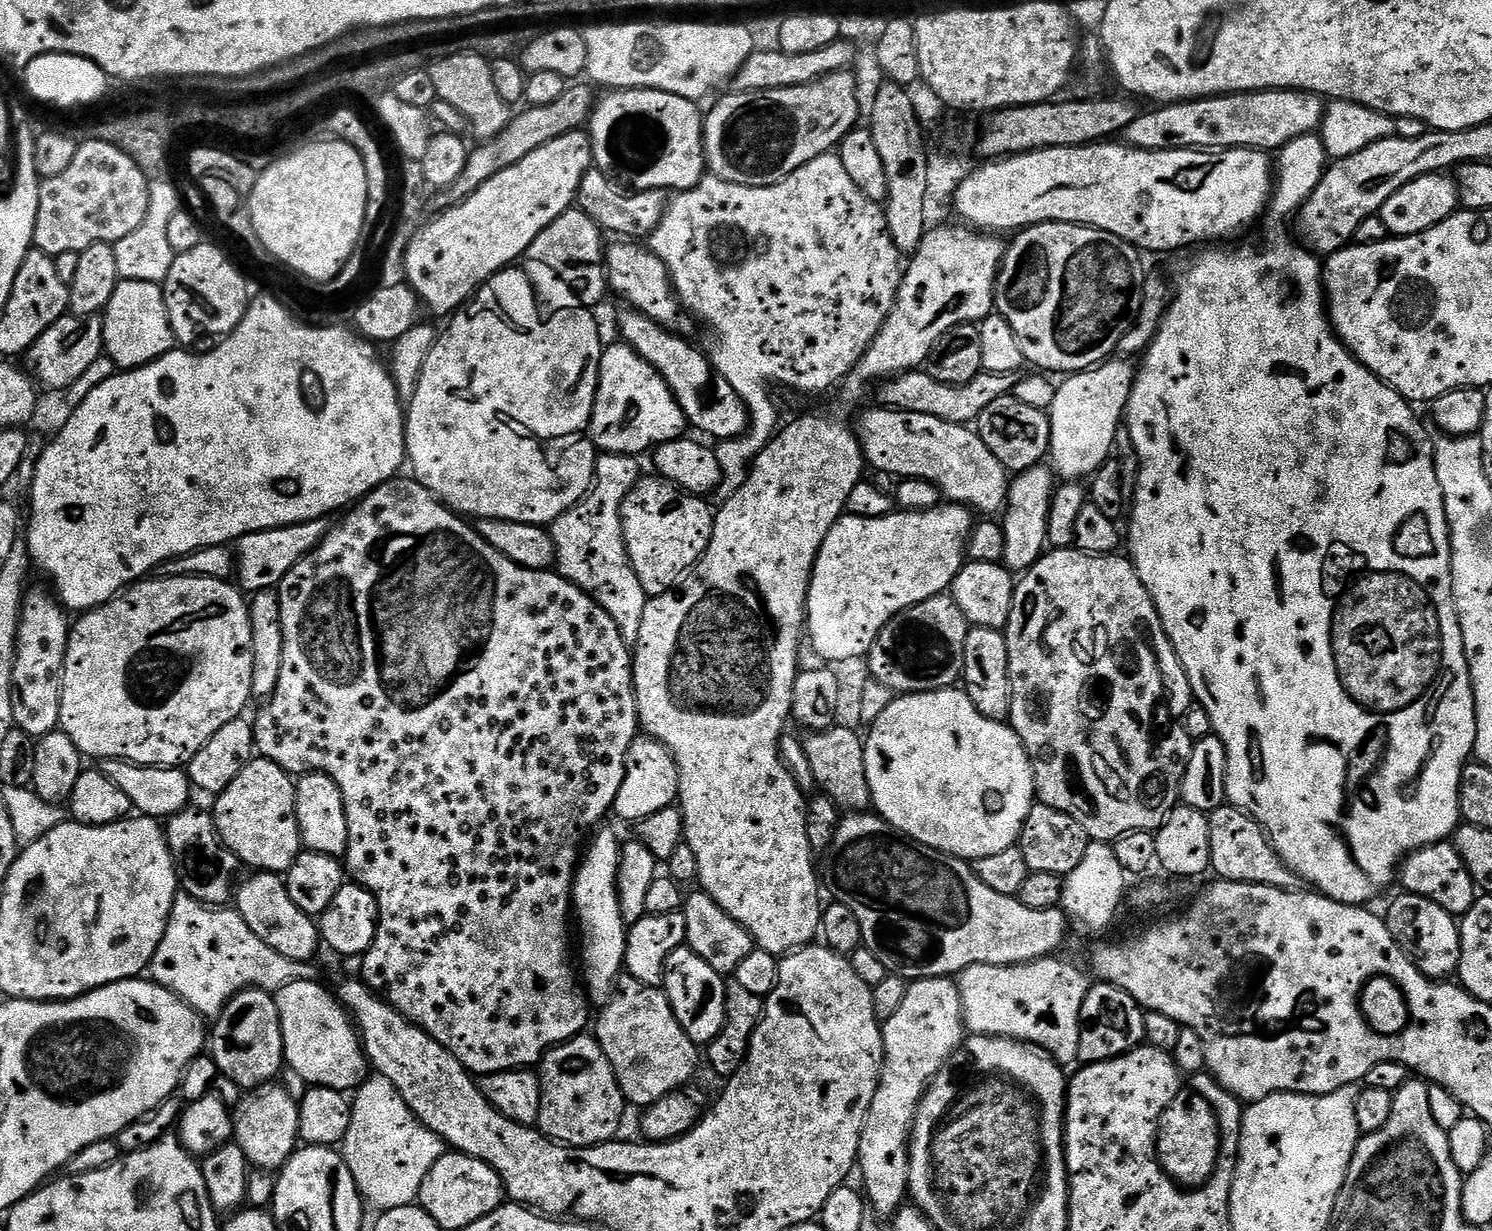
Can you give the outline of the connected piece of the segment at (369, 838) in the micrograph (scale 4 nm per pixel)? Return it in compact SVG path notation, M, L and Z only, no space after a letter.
M397 478L397 479L394 479L394 480L388 480L388 481L387 481L387 482L385 482L385 484L383 484L383 485L382 485L382 486L378 486L378 487L377 487L377 488L376 488L376 489L374 489L374 490L373 490L373 492L372 492L372 493L371 493L371 494L369 494L369 495L368 495L368 496L365 496L365 497L364 497L364 499L363 499L363 500L361 500L361 501L359 501L359 503L357 503L357 504L356 504L356 505L355 505L355 507L353 507L353 508L352 508L352 509L351 509L351 511L349 511L349 512L348 512L348 513L347 513L347 515L348 515L348 514L349 514L349 516L348 516L348 517L346 517L346 518L345 518L345 520L344 520L344 521L342 521L342 522L341 522L341 524L340 524L340 525L338 525L338 526L337 526L337 528L336 528L336 525L335 525L335 526L332 526L332 527L329 527L329 529L328 529L328 532L327 532L327 534L325 534L325 535L324 535L324 541L323 541L323 542L322 542L322 543L320 543L320 545L318 545L318 547L317 547L317 548L315 548L315 549L314 549L314 550L313 550L313 551L312 551L312 552L311 552L311 553L310 553L310 554L306 554L306 558L302 558L302 559L301 559L301 560L299 560L299 561L298 561L298 563L297 563L297 564L296 564L296 565L295 565L295 566L294 566L294 570L290 570L290 574L286 574L286 578L285 578L285 579L284 579L284 580L283 580L283 581L282 581L282 582L281 582L281 584L280 584L280 585L279 585L279 586L278 586L278 591L279 591L279 594L280 594L280 609L281 609L281 610L282 610L282 674L278 674L278 686L277 686L277 687L276 687L276 689L275 689L275 690L274 690L274 694L273 694L273 695L272 695L272 696L270 696L270 697L268 697L268 699L267 699L267 701L266 701L266 703L265 703L265 704L264 704L264 705L263 705L263 707L261 707L261 708L264 708L264 707L265 707L265 708L264 708L264 709L262 709L262 710L261 710L261 712L260 712L260 713L258 713L258 714L257 714L257 716L256 716L256 720L255 720L255 719L254 719L254 727L255 727L255 730L256 730L256 750L257 750L257 753L259 753L259 755L260 755L260 756L261 756L261 757L263 757L263 759L266 759L266 760L269 760L269 761L270 761L270 762L274 762L274 763L275 763L275 764L276 764L276 765L277 765L277 766L278 766L278 767L280 767L280 768L281 768L281 769L282 769L282 770L283 770L283 771L284 771L284 772L286 772L286 773L289 773L289 774L291 774L291 775L292 775L292 776L293 776L293 777L296 777L296 778L299 778L299 777L301 777L301 776L305 776L305 775L306 775L306 774L310 774L310 773L311 773L311 772L321 772L321 773L322 773L322 774L326 774L326 775L327 775L327 776L329 776L329 777L330 777L330 778L334 778L334 782L338 782L338 790L342 790L342 802L343 802L343 803L344 803L344 805L345 805L345 806L346 806L346 818L347 818L347 819L348 819L348 851L347 851L347 853L346 853L346 872L347 872L347 875L348 875L348 876L349 876L349 877L351 877L351 879L352 879L352 880L353 880L353 881L355 881L355 883L357 883L357 884L360 884L360 885L361 885L361 886L363 886L363 887L364 887L364 888L368 888L368 889L369 889L369 890L371 890L371 891L372 891L372 893L373 893L373 894L374 894L374 898L375 898L375 899L376 899L376 901L377 901L377 902L378 902L378 910L379 910L379 911L380 911L380 921L379 921L379 922L378 922L378 930L377 930L377 931L376 931L376 937L375 937L375 938L374 938L374 942L373 942L373 943L372 943L372 945L371 945L371 946L370 946L370 950L369 950L369 951L368 951L368 952L366 952L366 953L364 953L364 955L363 955L363 957L362 957L362 963L364 963L364 976L363 976L363 975L362 975L362 980L363 980L363 983L365 983L365 984L367 984L367 985L368 985L368 987L369 987L369 988L371 988L371 989L372 989L372 991L373 991L373 992L375 992L375 993L377 993L377 994L379 994L379 995L381 995L381 996L383 996L383 997L384 997L384 999L385 999L385 1000L387 1000L387 1001L388 1001L388 1003L390 1003L390 1004L392 1004L392 1005L393 1005L393 1006L394 1006L394 1007L396 1007L396 1008L397 1008L397 1010L399 1010L399 1011L400 1011L400 1013L401 1013L401 1014L403 1014L403 1016L405 1016L405 1018L406 1018L406 1019L408 1019L408 1021L410 1021L410 1022L411 1022L411 1024L417 1024L417 1026L419 1026L419 1028L420 1028L420 1029L422 1029L422 1031L423 1031L423 1032L425 1032L425 1033L426 1033L426 1034L430 1034L430 1038L434 1038L434 1039L435 1039L435 1040L436 1040L436 1041L437 1041L437 1042L439 1042L439 1043L440 1043L440 1045L441 1045L441 1046L442 1046L442 1047L443 1047L443 1048L445 1048L445 1049L446 1049L446 1050L450 1050L450 1054L454 1054L454 1058L458 1058L458 1062L462 1062L462 1066L463 1066L463 1067L464 1067L464 1068L466 1068L466 1069L468 1069L468 1071L469 1071L469 1072L471 1072L471 1073L473 1073L473 1074L475 1074L475 1075L476 1075L476 1076L477 1076L477 1077L480 1077L480 1078L481 1078L481 1077L483 1077L483 1076L490 1076L490 1075L494 1075L494 1074L496 1074L496 1073L497 1073L497 1072L511 1072L511 1071L513 1071L513 1070L524 1070L524 1069L527 1069L527 1068L528 1068L528 1067L529 1067L529 1066L536 1066L536 1065L539 1065L539 1064L540 1064L540 1063L541 1063L541 1061L543 1061L543 1058L544 1058L544 1056L545 1056L545 1055L546 1055L546 1054L547 1054L547 1053L548 1053L548 1052L550 1052L550 1051L552 1051L552 1049L553 1049L553 1048L555 1048L555 1047L556 1047L556 1045L557 1045L557 1044L565 1044L565 1043L566 1043L566 1042L567 1042L567 1040L572 1040L572 1039L574 1039L574 1038L575 1038L575 1037L576 1037L576 1036L578 1036L578 1035L581 1035L581 1033L583 1033L583 1032L584 1032L584 1031L585 1031L585 1029L587 1029L587 1028L584 1028L584 1027L586 1027L586 1026L587 1026L587 1024L588 1024L588 1027L589 1027L589 1024L590 1024L590 1016L589 1016L589 1020L588 1020L588 1008L589 1008L589 1009L590 1009L590 1001L589 1001L589 999L588 999L588 997L587 997L587 995L586 995L586 992L585 992L585 989L584 989L584 988L583 988L583 987L582 987L582 984L581 984L581 981L580 981L580 980L579 980L579 979L578 979L578 972L577 972L577 969L576 969L576 972L575 972L575 970L574 970L574 969L572 969L572 960L571 960L571 958L570 958L570 957L568 957L568 920L569 920L569 924L570 924L570 913L571 913L571 912L572 912L572 911L573 911L573 906L572 906L572 881L573 881L573 880L575 880L575 879L576 879L576 870L577 870L577 867L578 867L578 865L579 865L579 863L580 863L580 861L581 861L581 859L582 859L582 849L583 849L583 848L584 848L584 847L585 847L585 844L586 844L586 841L587 841L587 840L588 840L588 839L589 839L589 837L591 837L591 836L592 836L592 835L593 835L593 832L594 832L594 830L596 830L596 829L599 829L599 828L600 828L600 827L601 827L601 825L603 825L603 824L600 824L600 823L602 823L602 822L603 822L603 820L604 820L604 815L606 815L606 814L607 814L607 812L609 812L609 813L611 813L611 812L612 812L612 811L613 811L613 809L615 809L615 807L616 807L616 799L617 799L617 798L618 798L618 790L619 790L619 788L620 788L620 787L622 787L622 778L623 778L623 777L624 777L624 755L625 755L625 754L626 754L626 750L630 750L630 746L631 746L631 745L632 745L632 743L634 743L634 742L635 742L635 740L636 740L636 737L637 737L637 735L638 735L638 729L639 729L639 728L640 728L640 715L639 715L639 714L638 714L638 706L637 706L637 705L636 705L636 691L635 691L635 690L634 690L634 689L632 689L632 658L633 658L633 653L632 653L632 652L631 652L631 651L630 651L630 645L629 645L629 644L628 644L628 643L626 643L626 641L624 641L624 639L623 639L623 638L622 638L622 634L621 634L621 633L620 633L620 631L619 631L619 630L618 630L618 626L617 626L617 625L616 625L616 623L615 623L615 622L614 622L614 618L610 618L610 614L606 614L606 610L602 610L602 606L598 606L598 602L594 602L594 598L590 598L590 597L589 597L589 596L587 596L587 595L586 595L586 593L584 593L584 592L583 592L583 590L582 590L582 589L580 589L580 587L579 587L579 586L578 586L578 585L577 585L577 584L571 584L571 582L569 582L569 580L568 580L568 579L566 579L566 578L565 578L565 577L564 577L564 576L561 576L561 575L560 575L560 573L559 573L559 572L557 572L557 571L555 571L555 570L530 570L530 569L529 569L529 568L523 568L523 567L522 567L522 566L518 566L518 565L517 565L517 564L515 564L515 563L514 563L514 562L510 562L510 558L506 558L506 557L505 557L505 556L503 556L503 555L502 555L502 554L498 554L498 550L494 550L494 546L490 546L490 542L486 542L486 541L485 541L485 540L483 540L483 538L481 538L481 537L480 537L480 533L479 533L479 531L477 531L477 529L476 529L476 528L475 528L475 527L473 527L473 525L472 525L472 528L471 528L471 526L470 526L470 525L468 525L468 524L471 524L471 523L469 523L469 521L468 521L468 520L467 520L467 519L464 519L464 518L461 518L461 517L460 517L460 516L459 516L459 515L457 515L457 513L455 513L455 512L453 512L453 511L452 511L452 509L451 509L451 508L449 508L449 507L447 507L447 506L445 506L445 505L444 505L444 504L443 504L443 503L441 503L441 501L439 501L439 500L437 500L437 499L436 499L436 497L435 497L435 496L433 496L433 495L432 495L432 493L430 493L430 492L428 492L428 491L426 491L426 489L425 489L425 488L423 488L423 487L422 487L422 485L420 485L420 483L418 483L418 482L417 482L417 481L416 481L416 479L415 479L415 478L407 478L407 479L408 479L408 480L403 480L403 478Z

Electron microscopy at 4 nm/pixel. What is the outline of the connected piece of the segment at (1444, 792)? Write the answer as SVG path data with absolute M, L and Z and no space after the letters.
M1276 228L1272 232L1272 248L1263 252L1260 248L1228 248L1232 246L1212 246L1209 252L1201 254L1184 268L1184 273L1174 284L1174 295L1170 307L1164 314L1164 323L1156 332L1156 337L1143 353L1142 361L1136 373L1136 381L1128 399L1126 413L1126 432L1136 447L1136 456L1140 459L1140 473L1136 476L1136 497L1130 500L1130 520L1132 529L1126 532L1126 548L1130 553L1132 565L1136 567L1142 586L1156 604L1162 626L1178 654L1180 664L1184 667L1186 678L1192 687L1195 703L1201 704L1210 714L1212 730L1216 737L1226 746L1226 790L1227 803L1240 808L1248 816L1253 816L1260 827L1268 833L1269 840L1284 864L1295 872L1301 881L1309 880L1315 891L1337 900L1343 904L1357 906L1367 905L1367 900L1375 898L1379 892L1387 890L1398 876L1398 869L1404 863L1404 857L1417 852L1431 844L1447 841L1461 823L1460 814L1460 779L1465 764L1473 759L1476 747L1476 699L1472 689L1472 669L1466 662L1462 630L1456 617L1456 603L1452 600L1452 547L1448 533L1446 506L1442 498L1442 486L1438 486L1438 474L1434 470L1434 444L1428 440L1428 432L1422 421L1416 417L1417 409L1409 401L1403 400L1396 391L1378 379L1370 369L1349 352L1348 347L1336 335L1326 311L1322 264L1316 253L1308 251L1303 244L1295 242L1293 237Z

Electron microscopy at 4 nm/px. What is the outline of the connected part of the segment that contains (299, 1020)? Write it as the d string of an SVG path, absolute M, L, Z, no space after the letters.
M303 980L302 982L290 982L290 986L286 986L281 992L275 993L276 1005L280 1011L280 1021L282 1022L282 1038L284 1039L284 1063L300 1080L305 1080L305 1085L315 1086L318 1088L332 1088L336 1092L343 1092L345 1094L351 1093L364 1083L366 1077L370 1072L370 1065L367 1056L364 1055L364 1046L360 1043L360 1034L356 1030L355 1024L352 1023L351 1016L348 1015L347 1008L340 1003L335 995L332 996L323 988L323 983L315 980Z

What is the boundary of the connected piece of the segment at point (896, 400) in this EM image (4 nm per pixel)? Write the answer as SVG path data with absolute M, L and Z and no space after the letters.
M926 370L903 372L900 376L893 376L879 385L879 403L886 408L893 408L899 412L910 414L930 414L930 418L942 418L942 422L951 424L971 425L998 398L1009 395L1015 389L1017 377L1015 375L994 374L983 371L970 382L962 386L950 386L946 382L938 382L930 378Z

